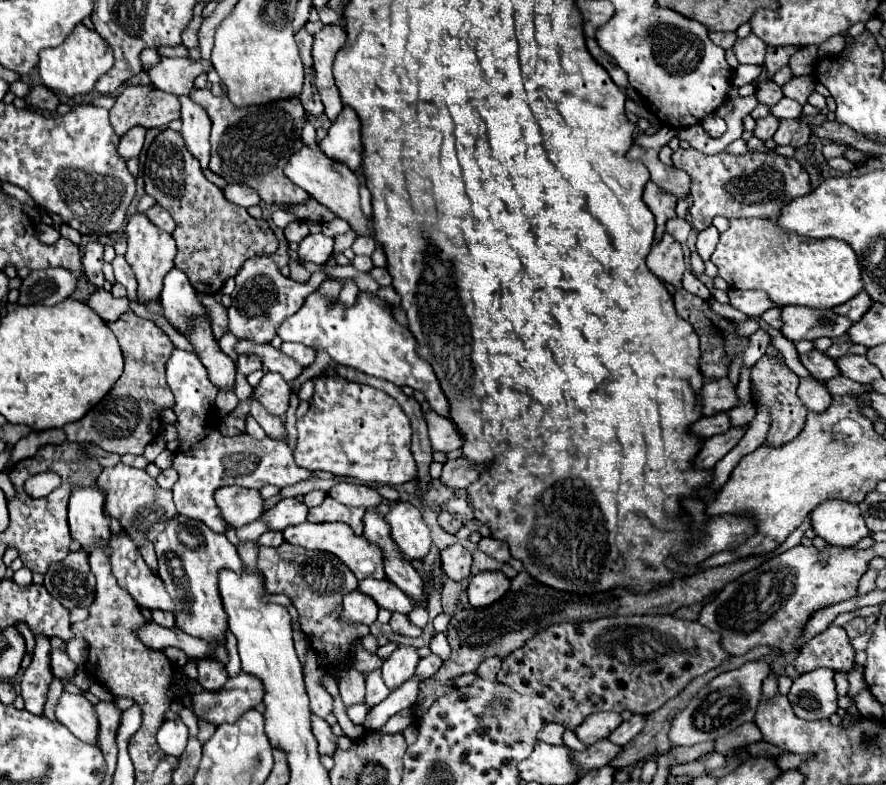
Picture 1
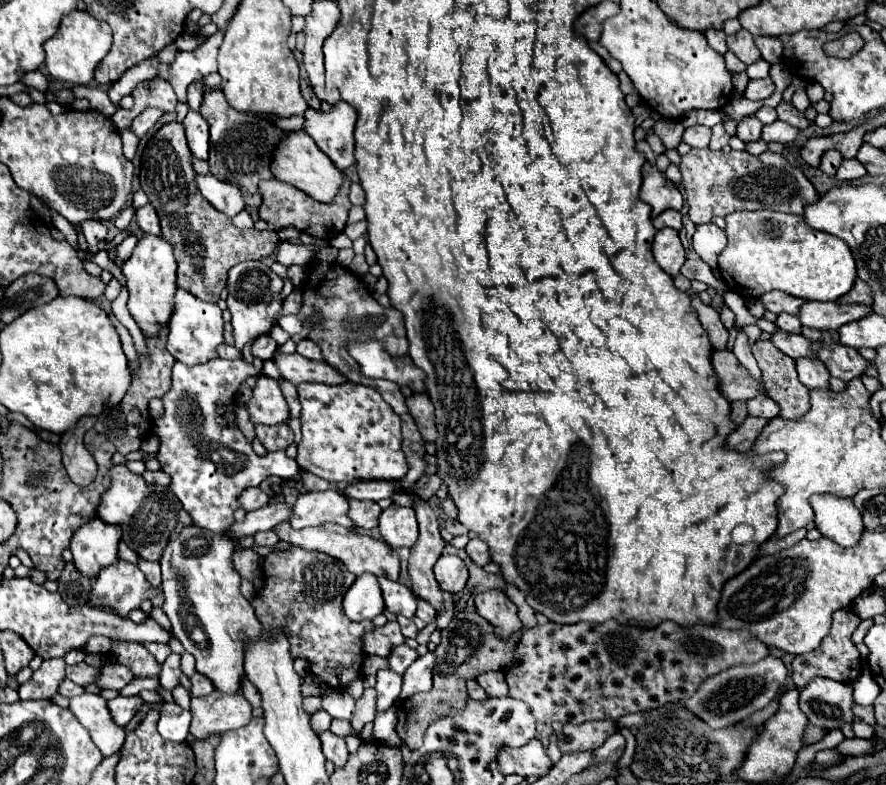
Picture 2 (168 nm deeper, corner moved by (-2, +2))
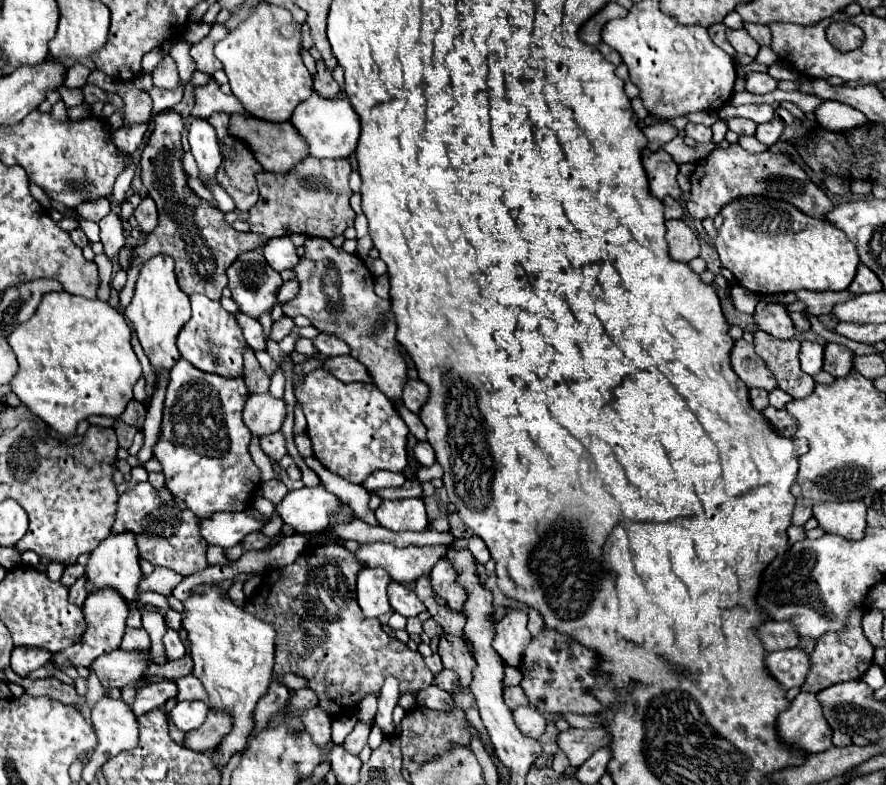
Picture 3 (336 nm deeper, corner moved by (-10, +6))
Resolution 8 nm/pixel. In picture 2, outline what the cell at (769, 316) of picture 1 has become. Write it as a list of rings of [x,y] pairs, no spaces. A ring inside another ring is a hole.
[[[780,314],[774,324],[776,324],[780,330],[790,332],[790,334],[800,334],[800,326],[802,326],[800,320],[798,320],[798,316],[790,316],[790,314]]]

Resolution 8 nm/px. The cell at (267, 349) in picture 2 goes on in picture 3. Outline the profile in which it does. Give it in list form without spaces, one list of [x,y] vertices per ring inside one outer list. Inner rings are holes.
[[[282,316],[278,322],[274,322],[272,332],[270,332],[270,338],[274,342],[280,342],[284,336],[288,336],[292,332],[292,328],[294,328],[294,320],[290,316]]]

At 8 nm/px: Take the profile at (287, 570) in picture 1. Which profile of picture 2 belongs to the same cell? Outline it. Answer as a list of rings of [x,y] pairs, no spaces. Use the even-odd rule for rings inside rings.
[[[296,546],[282,552],[270,552],[262,560],[262,574],[264,586],[258,596],[250,600],[258,620],[264,626],[270,626],[272,622],[284,626],[296,658],[306,656],[312,664],[310,672],[332,688],[342,688],[356,680],[364,662],[362,636],[374,630],[372,622],[352,622],[342,610],[342,598],[356,576],[350,574],[340,560]]]

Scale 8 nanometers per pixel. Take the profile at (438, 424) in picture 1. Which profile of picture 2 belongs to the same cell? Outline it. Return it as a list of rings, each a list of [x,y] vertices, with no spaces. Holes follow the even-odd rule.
[[[414,394],[412,398],[406,400],[410,414],[416,420],[416,426],[422,434],[424,440],[436,442],[438,440],[438,430],[436,430],[436,418],[434,418],[434,406],[426,394]]]

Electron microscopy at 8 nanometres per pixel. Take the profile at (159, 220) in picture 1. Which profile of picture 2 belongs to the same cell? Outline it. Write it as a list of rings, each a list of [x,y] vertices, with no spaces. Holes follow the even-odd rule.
[[[146,204],[142,208],[136,210],[136,220],[138,220],[138,226],[148,232],[148,234],[160,234],[160,218],[158,218],[158,212],[152,208],[152,204]]]

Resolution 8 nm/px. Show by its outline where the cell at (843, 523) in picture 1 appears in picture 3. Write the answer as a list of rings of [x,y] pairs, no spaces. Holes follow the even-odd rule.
[[[862,500],[854,502],[818,502],[812,506],[814,518],[824,532],[860,540],[866,530],[866,506]]]

